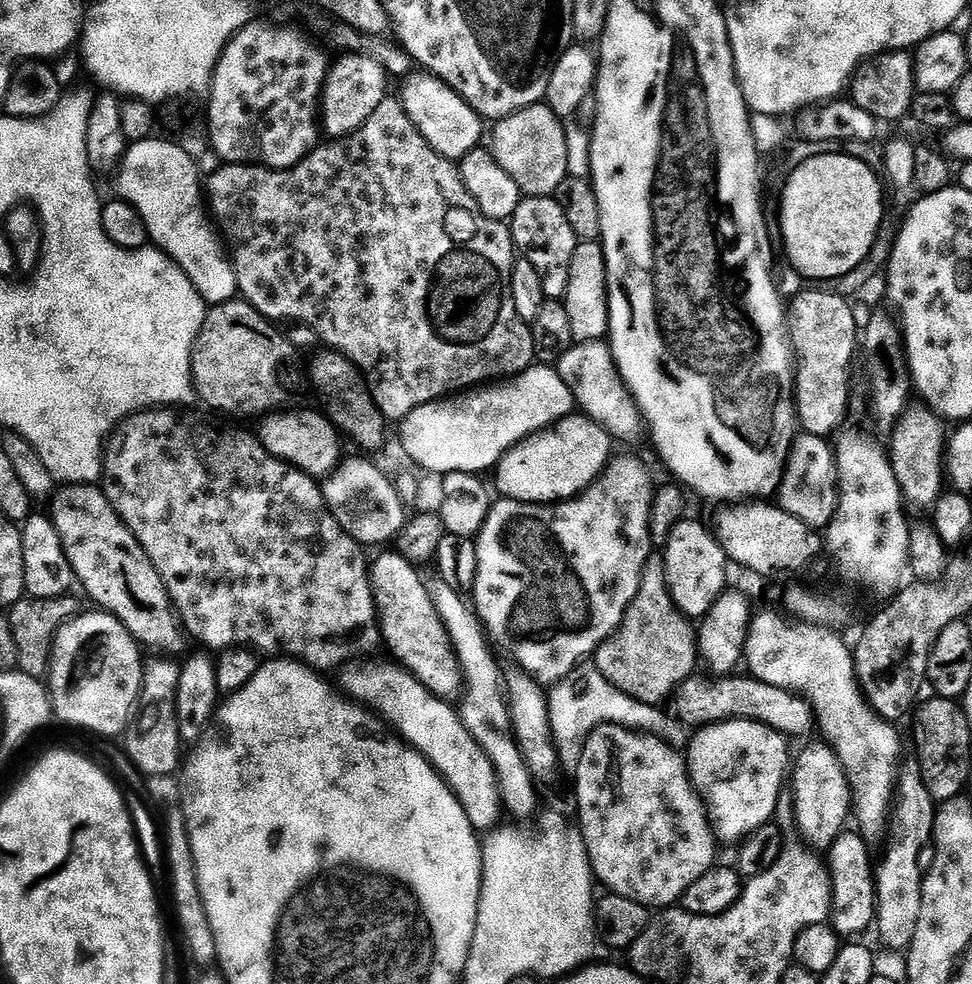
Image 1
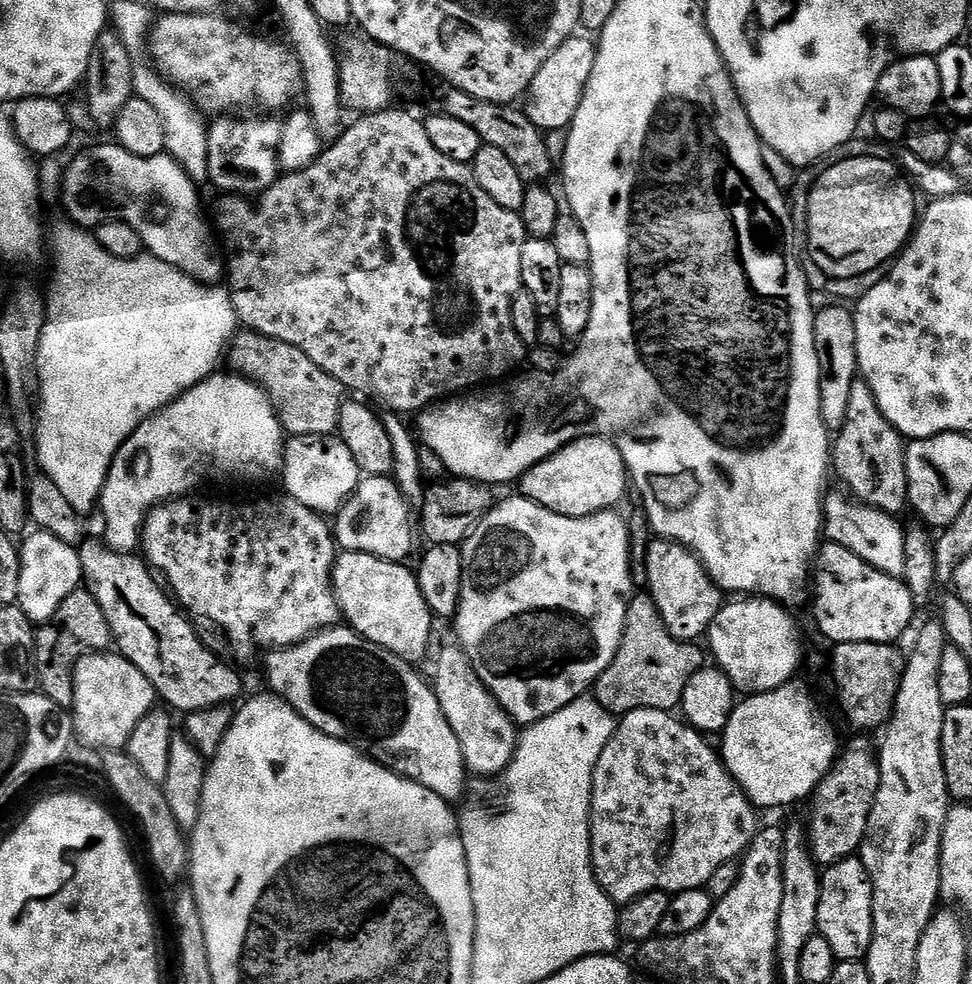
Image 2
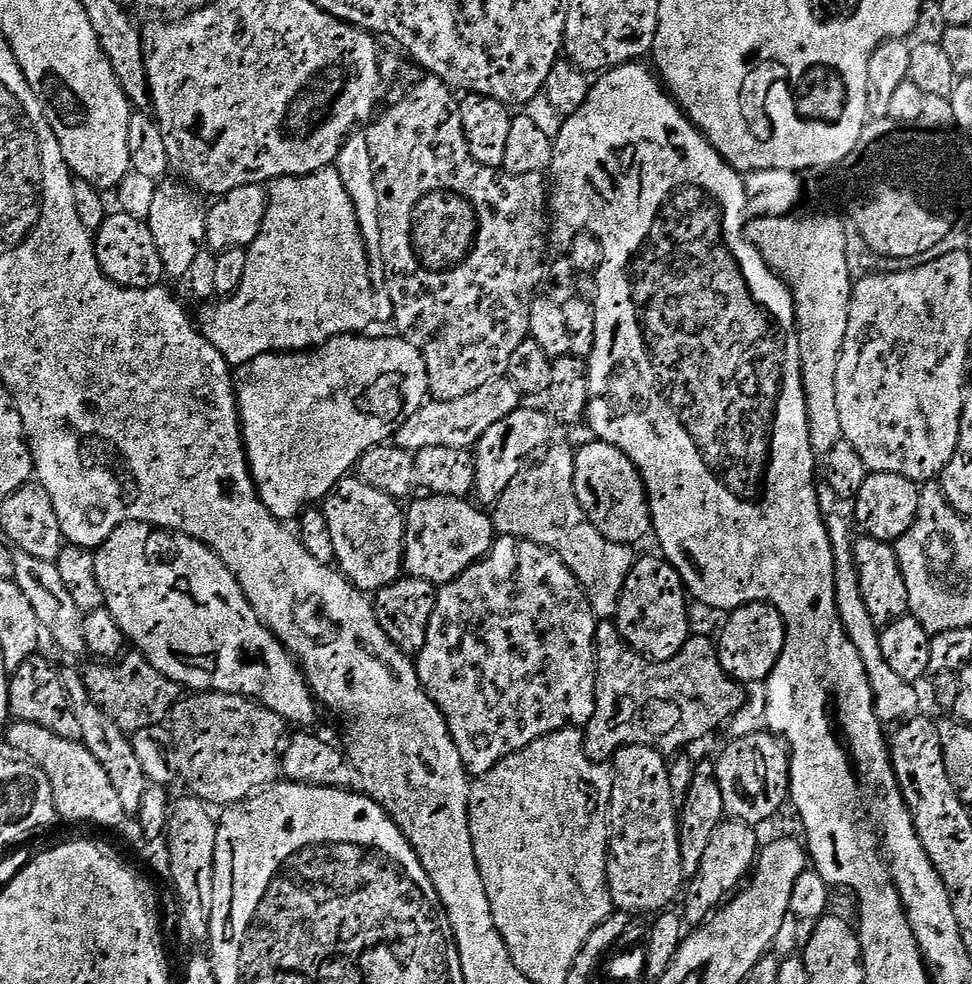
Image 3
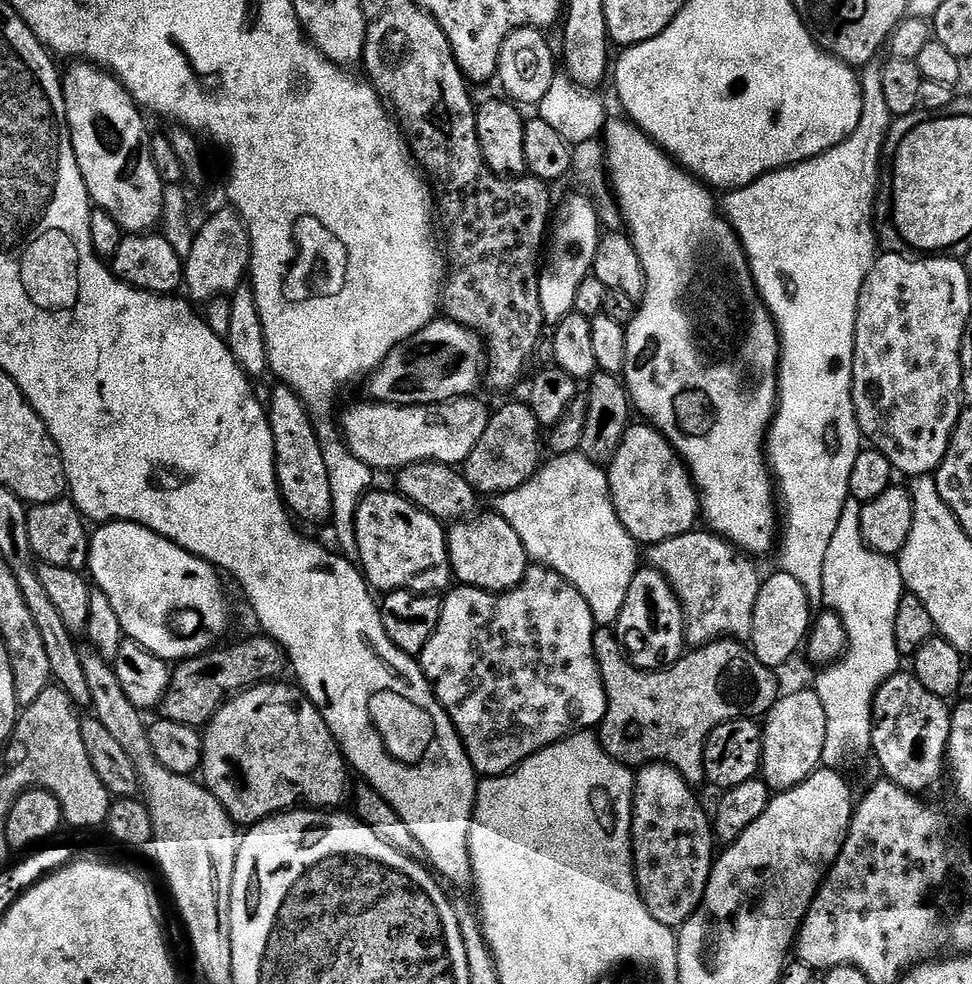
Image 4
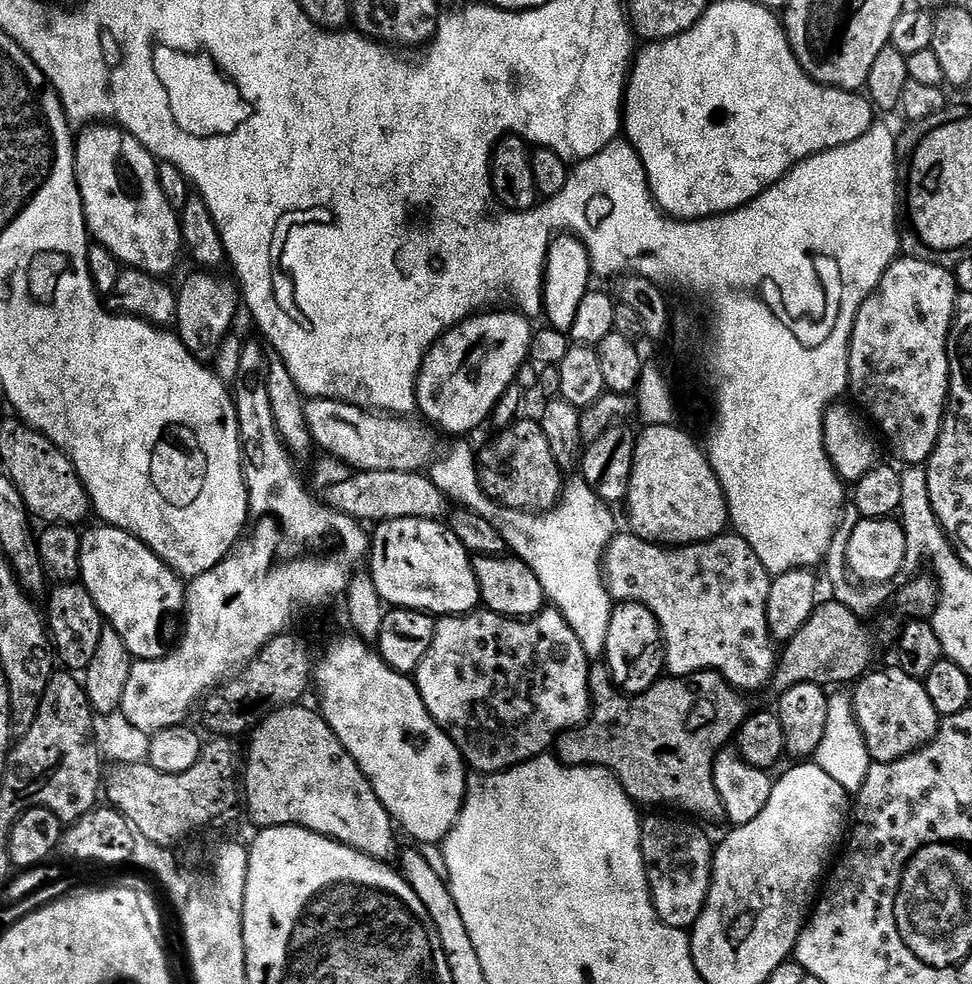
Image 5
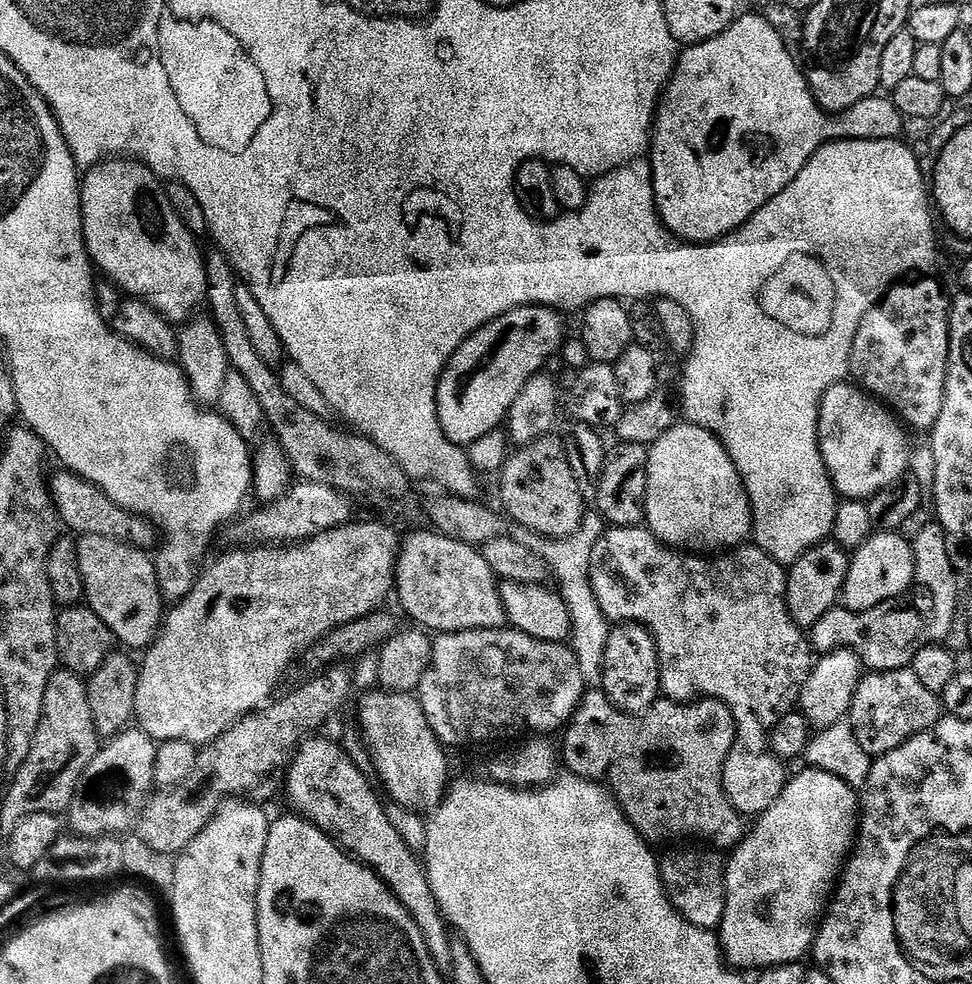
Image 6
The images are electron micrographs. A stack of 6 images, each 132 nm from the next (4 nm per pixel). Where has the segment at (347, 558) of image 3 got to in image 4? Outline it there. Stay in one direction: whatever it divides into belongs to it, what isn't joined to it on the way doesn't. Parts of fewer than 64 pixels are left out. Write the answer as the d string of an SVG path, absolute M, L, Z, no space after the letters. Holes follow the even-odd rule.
M395 491L375 492L360 501L355 518L356 556L364 579L373 589L381 588L384 594L428 589L443 593L450 581L445 525Z

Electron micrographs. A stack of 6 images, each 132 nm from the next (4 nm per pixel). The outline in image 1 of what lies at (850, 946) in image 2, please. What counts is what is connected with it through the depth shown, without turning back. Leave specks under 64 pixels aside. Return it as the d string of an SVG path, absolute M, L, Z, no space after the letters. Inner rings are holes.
M844 830L826 852L826 863L832 874L832 914L830 923L841 937L856 938L859 932L873 927L876 918L876 877L874 858L859 831Z

